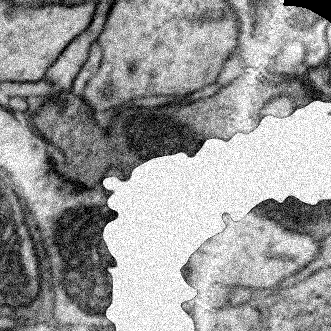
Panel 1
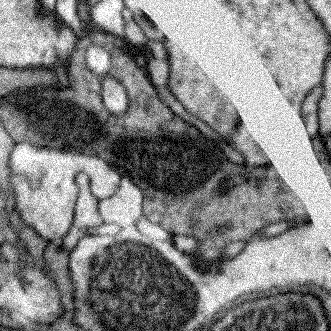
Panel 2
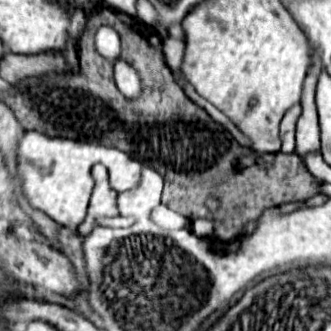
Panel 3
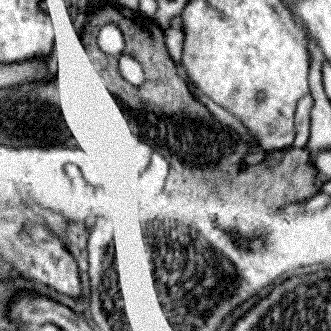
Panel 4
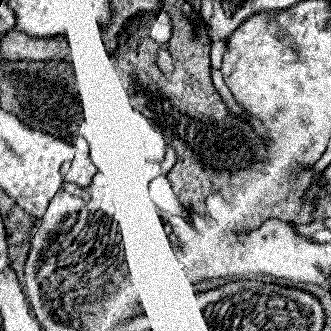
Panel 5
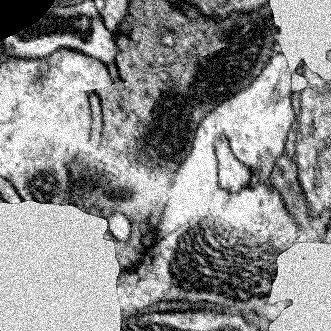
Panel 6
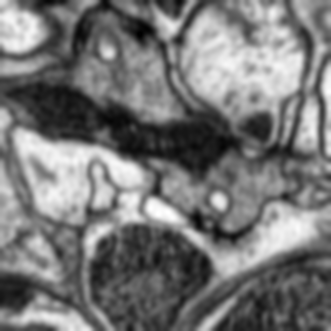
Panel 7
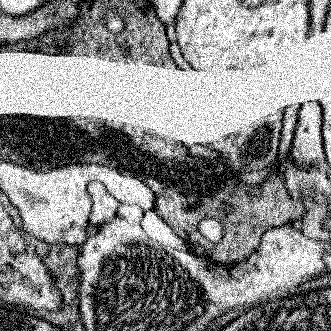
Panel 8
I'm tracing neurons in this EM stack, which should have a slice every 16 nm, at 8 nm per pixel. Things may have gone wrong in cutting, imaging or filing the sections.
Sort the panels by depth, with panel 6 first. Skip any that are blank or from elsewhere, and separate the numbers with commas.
6, 8, 7, 5, 1, 4, 3, 2

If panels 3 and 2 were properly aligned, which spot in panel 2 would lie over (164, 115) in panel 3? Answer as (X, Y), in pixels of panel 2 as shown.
(149, 131)

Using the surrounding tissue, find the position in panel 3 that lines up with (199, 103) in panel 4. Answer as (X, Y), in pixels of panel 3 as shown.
(196, 106)

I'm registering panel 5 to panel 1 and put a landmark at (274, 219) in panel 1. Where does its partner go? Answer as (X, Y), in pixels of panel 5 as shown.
(45, 132)

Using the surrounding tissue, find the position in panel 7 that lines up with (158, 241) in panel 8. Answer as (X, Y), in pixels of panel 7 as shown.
(161, 222)

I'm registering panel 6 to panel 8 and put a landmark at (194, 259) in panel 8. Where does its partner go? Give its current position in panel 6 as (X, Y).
(159, 247)

